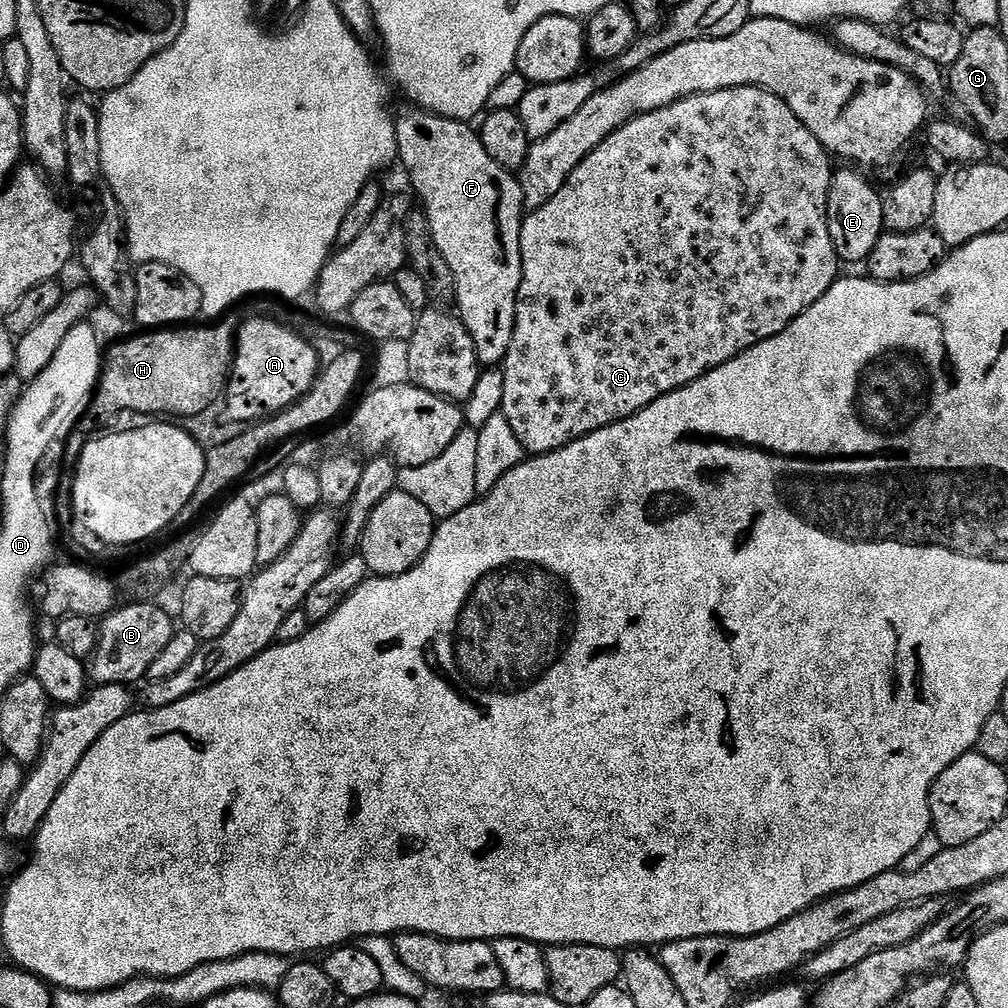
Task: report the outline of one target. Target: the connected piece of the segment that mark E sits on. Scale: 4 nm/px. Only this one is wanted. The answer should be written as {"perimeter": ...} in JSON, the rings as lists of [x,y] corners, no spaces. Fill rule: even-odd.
{"perimeter":[[[840,166],[833,171],[828,195],[828,225],[834,250],[845,265],[863,265],[868,255],[878,246],[878,238],[883,236],[884,196],[876,193],[876,188],[867,180],[863,171],[852,166]]]}

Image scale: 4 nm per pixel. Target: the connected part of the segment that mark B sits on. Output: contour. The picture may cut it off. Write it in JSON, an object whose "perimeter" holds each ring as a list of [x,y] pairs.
{"perimeter":[[[128,602],[125,604],[125,608],[117,607],[108,616],[103,617],[99,625],[98,646],[90,661],[90,676],[97,685],[139,685],[147,677],[150,665],[156,661],[158,654],[162,654],[162,650],[178,630],[173,613],[171,616],[166,609],[159,608],[159,603]]]}

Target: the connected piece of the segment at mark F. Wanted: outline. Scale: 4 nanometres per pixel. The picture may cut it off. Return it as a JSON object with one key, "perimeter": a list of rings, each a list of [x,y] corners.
{"perimeter":[[[419,106],[407,107],[401,110],[400,116],[398,112],[395,117],[399,163],[404,163],[404,168],[412,179],[411,191],[424,199],[422,211],[428,218],[434,246],[442,250],[446,266],[450,266],[454,273],[455,311],[466,330],[470,330],[470,338],[474,338],[474,350],[478,350],[481,365],[503,365],[510,350],[510,342],[514,338],[516,299],[522,282],[520,235],[526,215],[522,186],[513,173],[498,166],[498,162],[494,162],[494,158],[486,154],[486,146],[482,146],[475,127],[469,126],[463,120],[435,116],[433,112],[425,112]]]}

